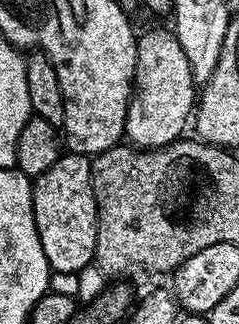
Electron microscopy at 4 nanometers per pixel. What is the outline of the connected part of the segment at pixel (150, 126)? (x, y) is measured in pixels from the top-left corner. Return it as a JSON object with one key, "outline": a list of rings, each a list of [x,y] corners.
{"outline":[[[155,28],[138,37],[136,76],[129,100],[125,138],[137,149],[157,149],[178,141],[197,103],[190,61],[174,31]]]}

